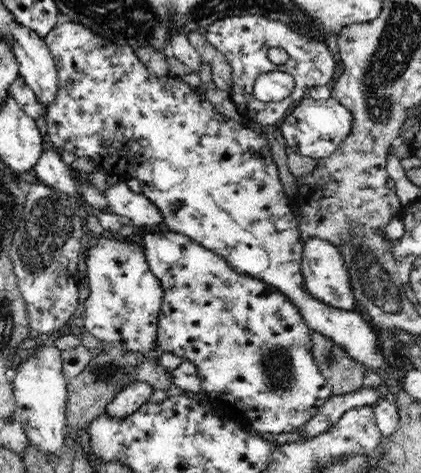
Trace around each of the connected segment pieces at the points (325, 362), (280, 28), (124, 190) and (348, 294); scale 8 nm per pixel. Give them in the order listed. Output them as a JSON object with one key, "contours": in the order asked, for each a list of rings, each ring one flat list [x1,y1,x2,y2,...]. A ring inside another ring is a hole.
{"contours":[[[311,331,311,353,320,374,324,375,333,395,346,395,362,388,365,367,349,358,330,338]],[[264,15,224,17,216,23,200,28,198,32,228,59,232,67,232,86,228,96,247,121,253,120,263,126,276,124,276,122,280,124,282,119,305,97,309,88,328,84,334,78,336,62,328,51,326,43,322,40,310,40,307,36,294,31,286,23,268,19],[274,46,287,50,290,57,285,64,276,65,268,59,268,49],[274,70,287,72,293,76,295,85,292,94,277,103,262,103,252,94,253,84,259,74]],[[125,179,118,184,106,186,106,196,112,213,129,218,133,225,156,226,160,224,162,214,152,202,143,194,136,194,127,186]],[[313,237,303,242,301,274,304,286,310,296,333,308,352,311,356,302,352,292,351,275,343,257,339,246,332,245,330,241,322,240,319,237]]]}

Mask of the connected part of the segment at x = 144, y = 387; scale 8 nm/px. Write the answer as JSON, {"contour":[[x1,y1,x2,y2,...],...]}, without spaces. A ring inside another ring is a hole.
{"contour":[[134,381,122,389,112,398,112,402,106,406,104,414,110,415,112,419,127,419,140,406,148,403,148,398,155,390,148,383]]}

